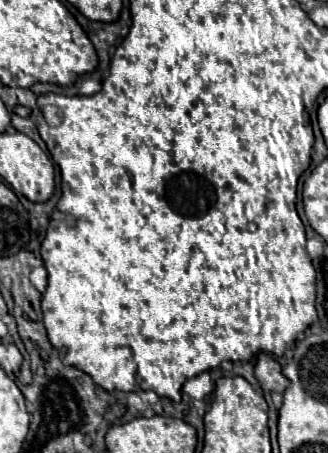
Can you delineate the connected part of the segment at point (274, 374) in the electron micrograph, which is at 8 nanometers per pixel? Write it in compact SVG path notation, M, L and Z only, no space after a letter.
M262 352L258 356L258 362L256 362L256 378L260 382L260 388L264 392L284 392L288 388L288 380L286 376L282 376L282 368L280 364L266 352Z

